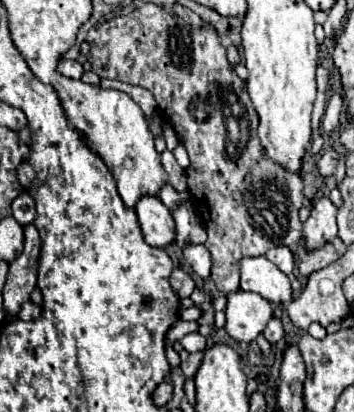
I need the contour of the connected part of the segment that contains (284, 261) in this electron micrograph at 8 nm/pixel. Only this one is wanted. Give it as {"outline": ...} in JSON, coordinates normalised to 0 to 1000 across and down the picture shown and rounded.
{"outline":[[[780,597],[780,602],[757,607],[751,626],[763,636],[774,636],[802,665],[825,665],[825,655],[831,655],[831,617],[825,617],[825,607],[814,597]]]}

